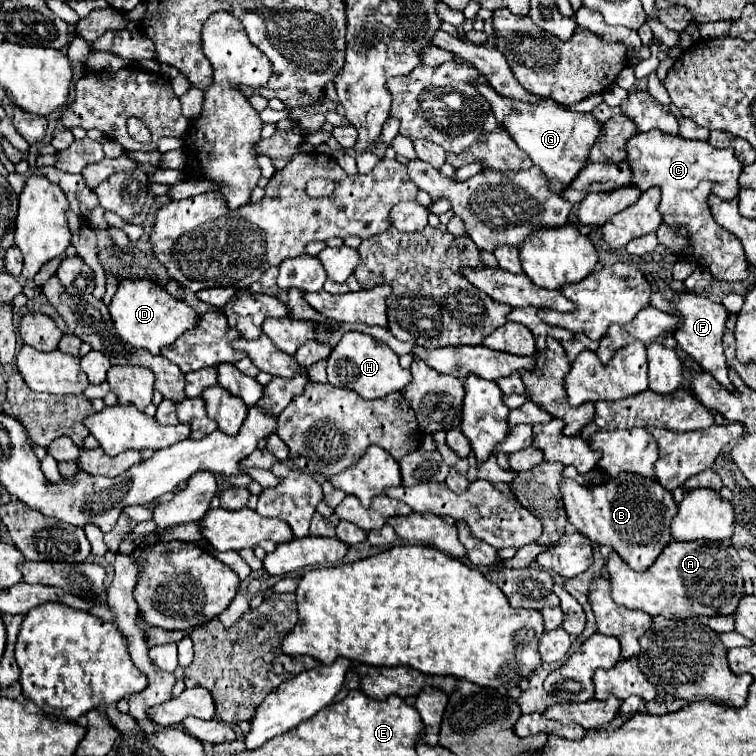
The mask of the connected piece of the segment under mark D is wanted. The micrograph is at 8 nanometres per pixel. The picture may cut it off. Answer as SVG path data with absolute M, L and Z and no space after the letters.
M125 279L109 305L111 319L123 341L137 349L147 349L151 355L161 355L161 349L175 343L187 329L193 329L199 315L185 303L171 297L149 279Z

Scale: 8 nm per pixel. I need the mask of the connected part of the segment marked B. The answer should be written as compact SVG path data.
M625 473L605 485L583 487L573 479L563 479L561 497L569 523L575 525L591 543L613 547L635 571L647 571L671 543L669 525L677 515L677 505L671 491L661 487L657 481Z

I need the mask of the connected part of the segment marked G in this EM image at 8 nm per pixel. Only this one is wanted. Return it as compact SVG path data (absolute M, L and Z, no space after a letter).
M477 85L477 91L491 103L497 121L503 125L503 129L509 131L513 141L531 157L537 167L543 169L543 173L551 181L551 189L555 193L565 191L579 175L579 171L587 165L587 155L591 147L599 141L603 125L599 125L591 113L573 113L561 109L561 105L553 99L543 99L537 105L529 105L501 97L489 85Z

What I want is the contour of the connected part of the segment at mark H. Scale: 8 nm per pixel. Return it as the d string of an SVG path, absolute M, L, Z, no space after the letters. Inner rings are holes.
M359 331L345 333L337 343L327 359L327 375L331 385L349 387L365 399L381 399L389 393L399 393L411 383L411 371L401 369L399 357L383 341L375 341L371 335Z

